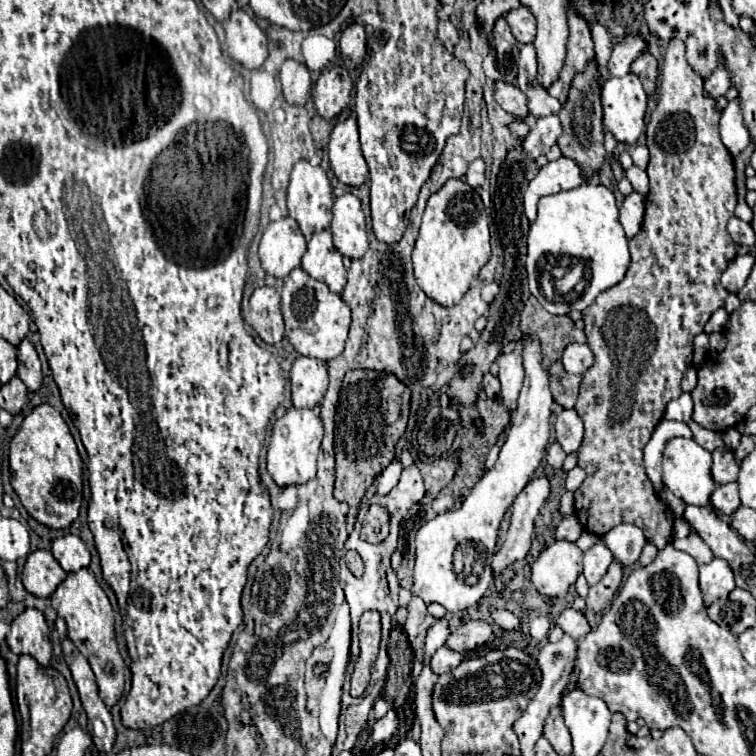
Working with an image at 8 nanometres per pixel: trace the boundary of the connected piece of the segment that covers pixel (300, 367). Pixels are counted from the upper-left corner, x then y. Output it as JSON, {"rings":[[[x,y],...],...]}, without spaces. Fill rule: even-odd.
{"rings":[[[298,356],[290,370],[292,402],[296,408],[314,408],[328,388],[328,368],[324,360]]]}

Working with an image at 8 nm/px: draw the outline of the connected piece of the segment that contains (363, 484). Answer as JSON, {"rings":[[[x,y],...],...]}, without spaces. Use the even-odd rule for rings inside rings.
{"rings":[[[350,370],[344,378],[336,412],[336,488],[338,502],[358,504],[376,476],[394,460],[394,446],[406,430],[410,390],[396,376],[376,370]]]}

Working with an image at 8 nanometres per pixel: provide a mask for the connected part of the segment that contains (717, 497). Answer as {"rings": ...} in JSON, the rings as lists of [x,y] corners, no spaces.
{"rings":[[[730,482],[730,484],[718,486],[718,488],[712,492],[710,502],[712,502],[712,506],[714,506],[720,514],[730,516],[730,514],[740,506],[740,496],[738,496],[736,482]]]}

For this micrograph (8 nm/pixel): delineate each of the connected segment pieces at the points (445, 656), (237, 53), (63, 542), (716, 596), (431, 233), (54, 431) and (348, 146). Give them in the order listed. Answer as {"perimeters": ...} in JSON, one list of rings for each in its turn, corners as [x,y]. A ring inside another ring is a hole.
{"perimeters":[[[[442,646],[434,656],[432,656],[432,662],[430,662],[430,668],[434,674],[444,674],[444,672],[450,672],[454,670],[458,664],[462,662],[462,654],[458,652],[452,652],[448,650],[446,646]]],[[[242,8],[230,14],[230,18],[224,22],[224,30],[228,54],[232,60],[240,62],[250,70],[264,64],[264,60],[268,58],[266,34]]],[[[74,534],[56,538],[52,542],[52,554],[66,572],[76,572],[80,568],[88,568],[90,564],[90,552],[86,544]]],[[[712,558],[712,562],[700,566],[700,590],[704,594],[706,606],[712,602],[726,598],[736,588],[732,568],[728,568],[726,560]]],[[[448,180],[436,194],[428,198],[422,214],[420,234],[412,252],[414,276],[424,294],[444,308],[456,306],[480,268],[490,258],[490,217],[474,188],[462,180]]],[[[40,404],[22,420],[10,440],[12,488],[28,514],[48,528],[68,528],[82,504],[82,460],[68,424],[50,404]]],[[[350,116],[338,122],[330,134],[328,144],[330,166],[336,178],[348,186],[362,186],[368,178],[368,166],[358,142],[358,126]]]]}

